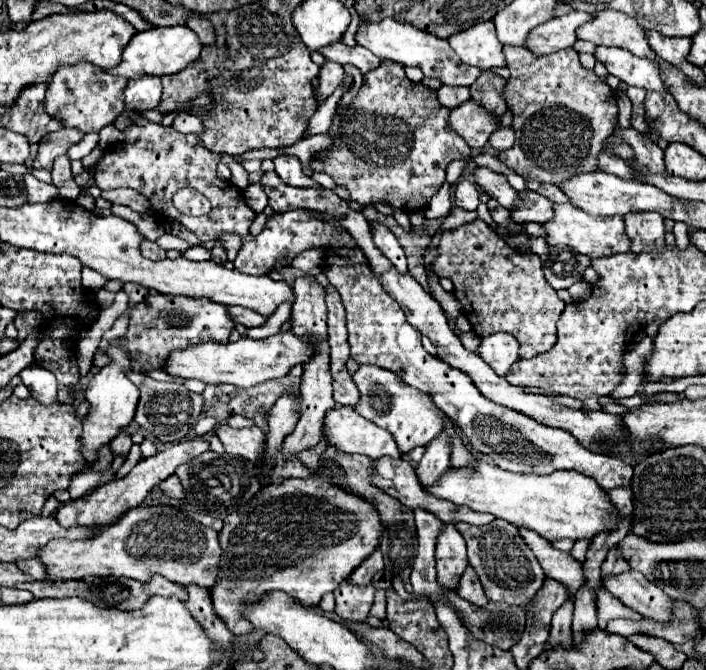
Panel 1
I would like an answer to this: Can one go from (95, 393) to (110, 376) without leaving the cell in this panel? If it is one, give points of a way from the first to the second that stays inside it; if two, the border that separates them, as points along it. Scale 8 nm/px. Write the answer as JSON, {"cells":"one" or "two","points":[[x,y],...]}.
{"cells":"one","points":[[105,386]]}

